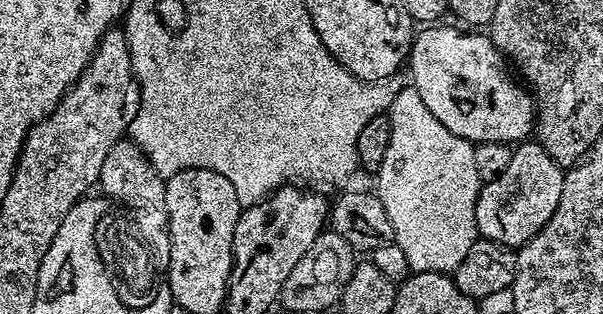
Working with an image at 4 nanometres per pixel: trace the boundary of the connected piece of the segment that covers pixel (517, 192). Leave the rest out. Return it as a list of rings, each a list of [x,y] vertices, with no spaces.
[[[522,141],[513,147],[507,169],[488,180],[477,195],[475,221],[482,240],[504,249],[520,249],[531,242],[551,221],[559,193],[563,193],[565,171],[541,148],[540,142]]]

